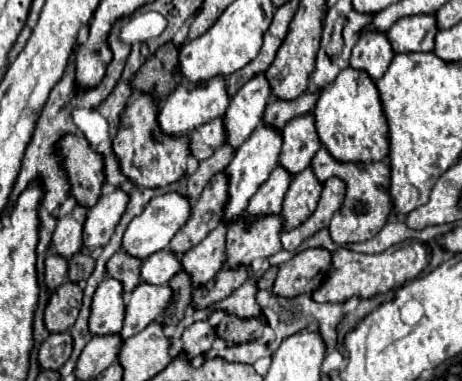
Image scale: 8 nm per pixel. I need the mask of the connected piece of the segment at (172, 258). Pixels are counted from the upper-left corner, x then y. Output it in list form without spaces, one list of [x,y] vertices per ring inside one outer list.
[[[170,249],[156,251],[156,255],[150,255],[148,259],[144,259],[142,279],[146,283],[162,285],[162,283],[168,283],[180,269],[182,269],[182,263],[176,257],[176,253],[172,253]]]

